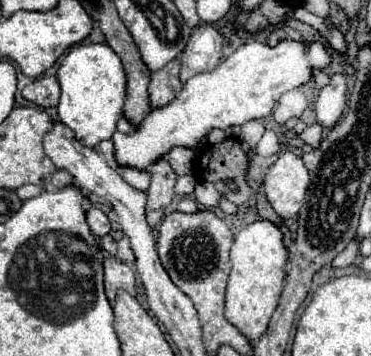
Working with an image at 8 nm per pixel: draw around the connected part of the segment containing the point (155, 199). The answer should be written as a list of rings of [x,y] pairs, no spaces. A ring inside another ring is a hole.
[[[165,157],[151,163],[147,171],[151,173],[151,185],[147,189],[147,221],[151,227],[155,227],[165,215],[165,205],[173,201],[173,187],[177,175]]]

